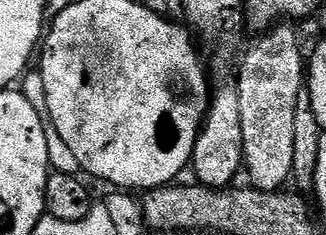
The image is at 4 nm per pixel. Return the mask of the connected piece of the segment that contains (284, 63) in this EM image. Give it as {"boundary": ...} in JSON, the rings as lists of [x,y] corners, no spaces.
{"boundary":[[[276,25],[271,29],[265,30],[264,35],[248,52],[243,52],[244,60],[240,63],[240,79],[235,80],[236,88],[238,89],[238,109],[242,117],[242,137],[244,138],[244,167],[246,175],[250,178],[251,186],[258,191],[278,191],[285,186],[284,182],[289,182],[292,179],[292,166],[294,165],[294,113],[298,113],[298,93],[305,90],[306,87],[306,55],[300,52],[300,43],[296,40],[296,31],[292,27],[284,27],[292,25]]]}

